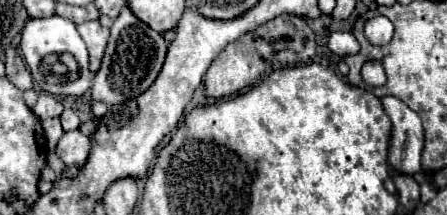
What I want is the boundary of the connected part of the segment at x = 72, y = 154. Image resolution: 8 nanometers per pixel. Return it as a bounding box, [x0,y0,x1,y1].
[55,129,91,167]

